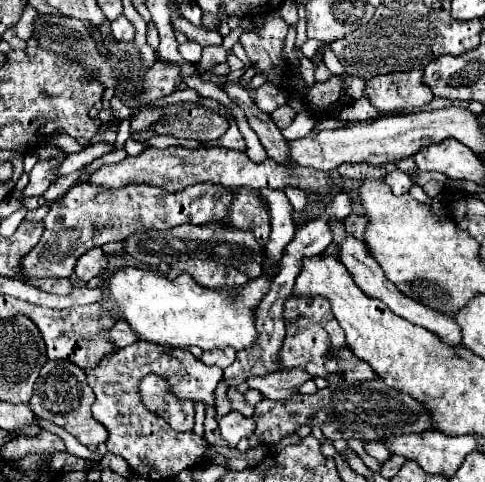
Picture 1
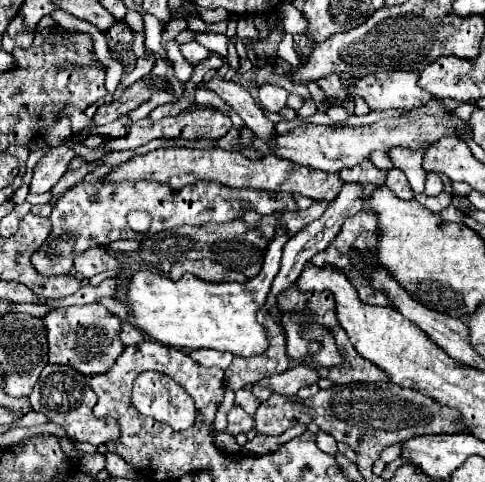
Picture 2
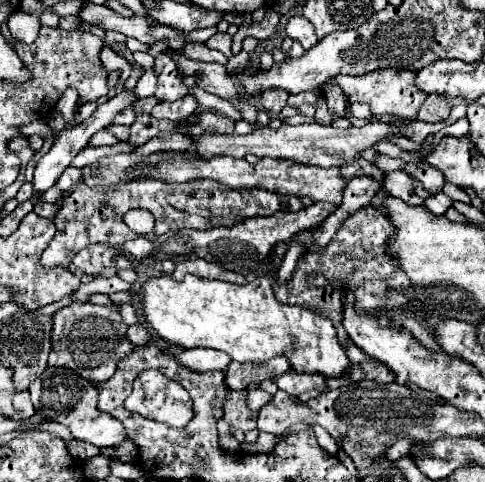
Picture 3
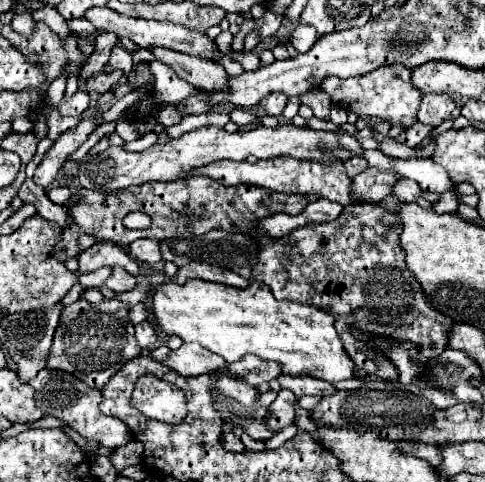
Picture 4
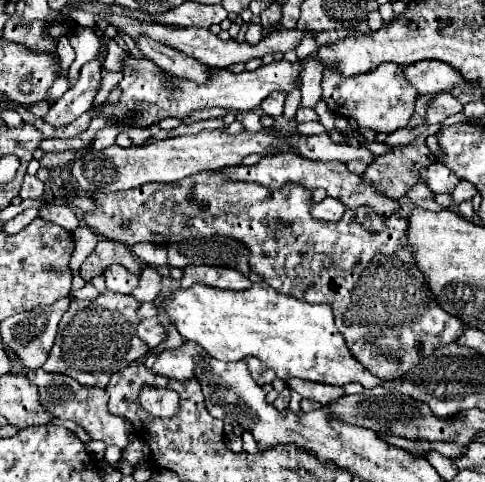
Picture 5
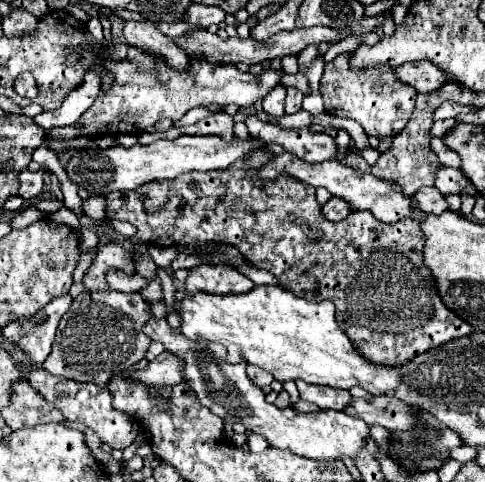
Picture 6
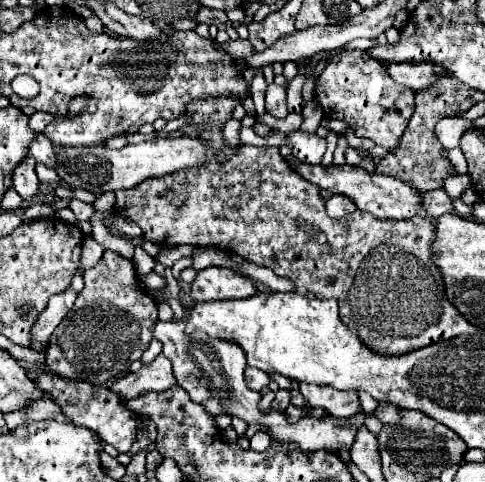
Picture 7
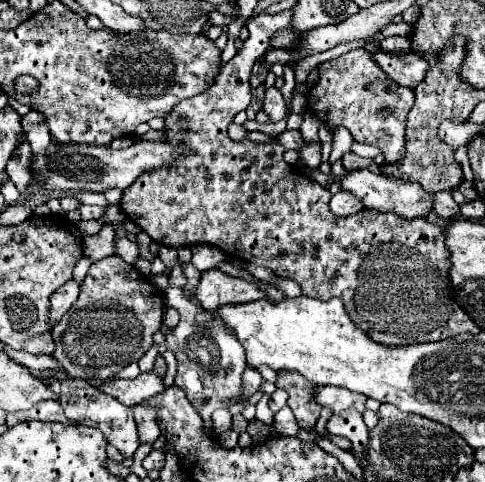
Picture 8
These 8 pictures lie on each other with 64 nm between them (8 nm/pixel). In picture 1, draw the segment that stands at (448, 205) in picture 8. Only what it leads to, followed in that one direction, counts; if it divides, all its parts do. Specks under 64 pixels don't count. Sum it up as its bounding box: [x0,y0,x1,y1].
[384,170,412,196]

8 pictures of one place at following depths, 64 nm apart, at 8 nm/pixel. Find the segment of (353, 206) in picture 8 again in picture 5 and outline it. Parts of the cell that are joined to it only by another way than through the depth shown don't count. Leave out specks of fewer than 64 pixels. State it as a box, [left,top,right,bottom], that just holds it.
[312,198,346,222]

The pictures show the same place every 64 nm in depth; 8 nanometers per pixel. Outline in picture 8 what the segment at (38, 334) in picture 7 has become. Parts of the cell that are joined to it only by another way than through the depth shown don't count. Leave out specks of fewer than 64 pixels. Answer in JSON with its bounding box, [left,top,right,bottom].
[50,280,80,324]

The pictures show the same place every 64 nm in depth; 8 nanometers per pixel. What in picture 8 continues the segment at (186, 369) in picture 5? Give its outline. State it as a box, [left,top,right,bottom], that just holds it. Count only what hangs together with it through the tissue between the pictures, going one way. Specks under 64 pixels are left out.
[100,372,164,406]

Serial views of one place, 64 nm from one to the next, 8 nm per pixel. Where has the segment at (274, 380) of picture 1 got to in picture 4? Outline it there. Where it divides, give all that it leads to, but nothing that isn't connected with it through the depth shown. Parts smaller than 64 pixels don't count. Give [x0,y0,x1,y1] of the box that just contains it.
[278,376,336,398]

